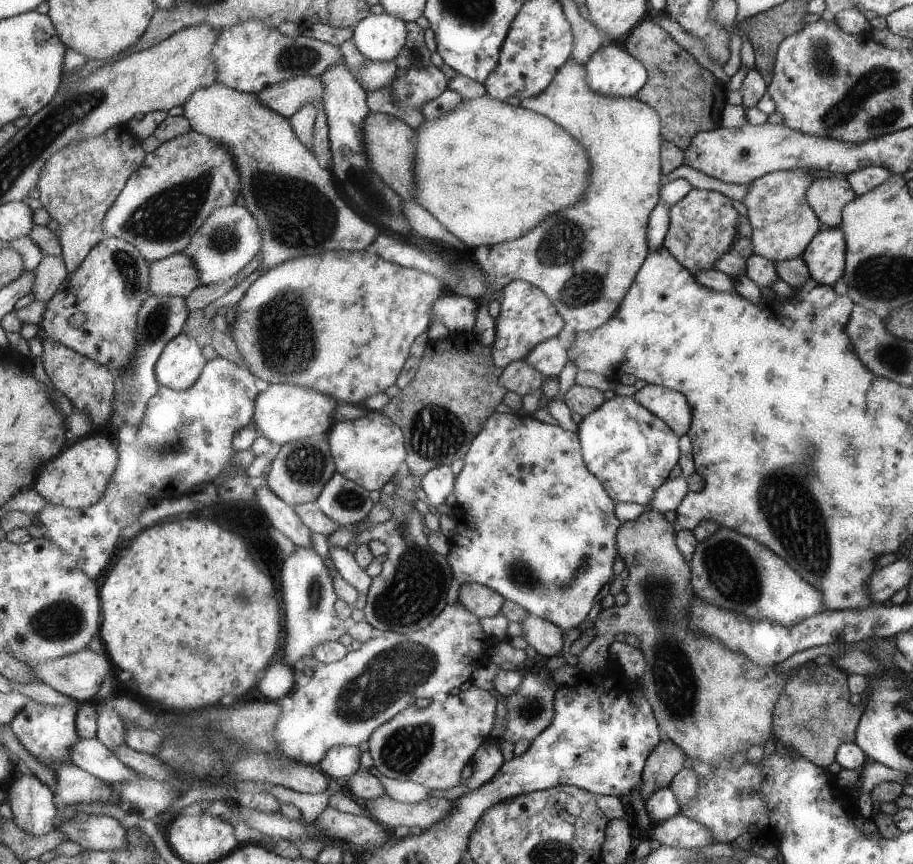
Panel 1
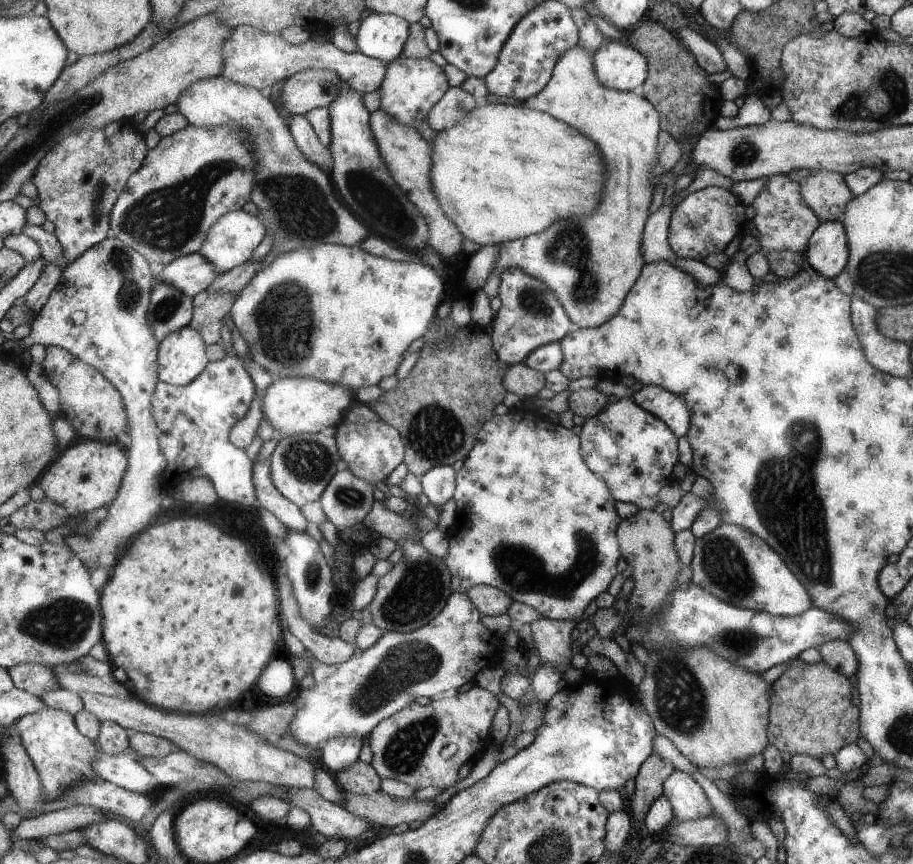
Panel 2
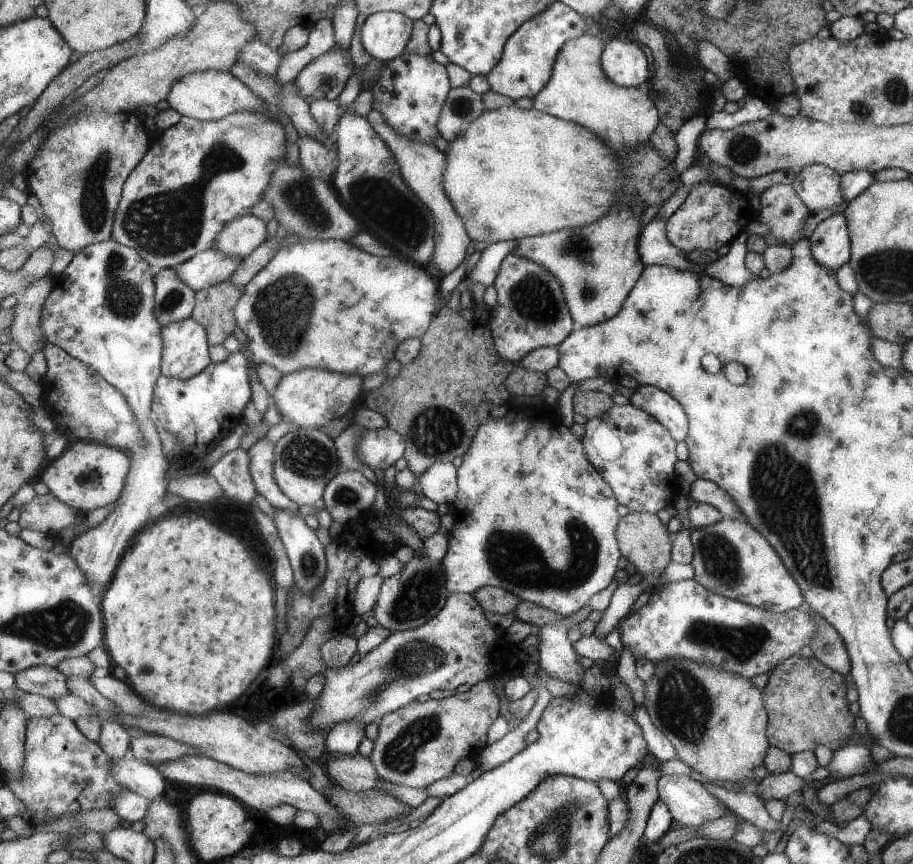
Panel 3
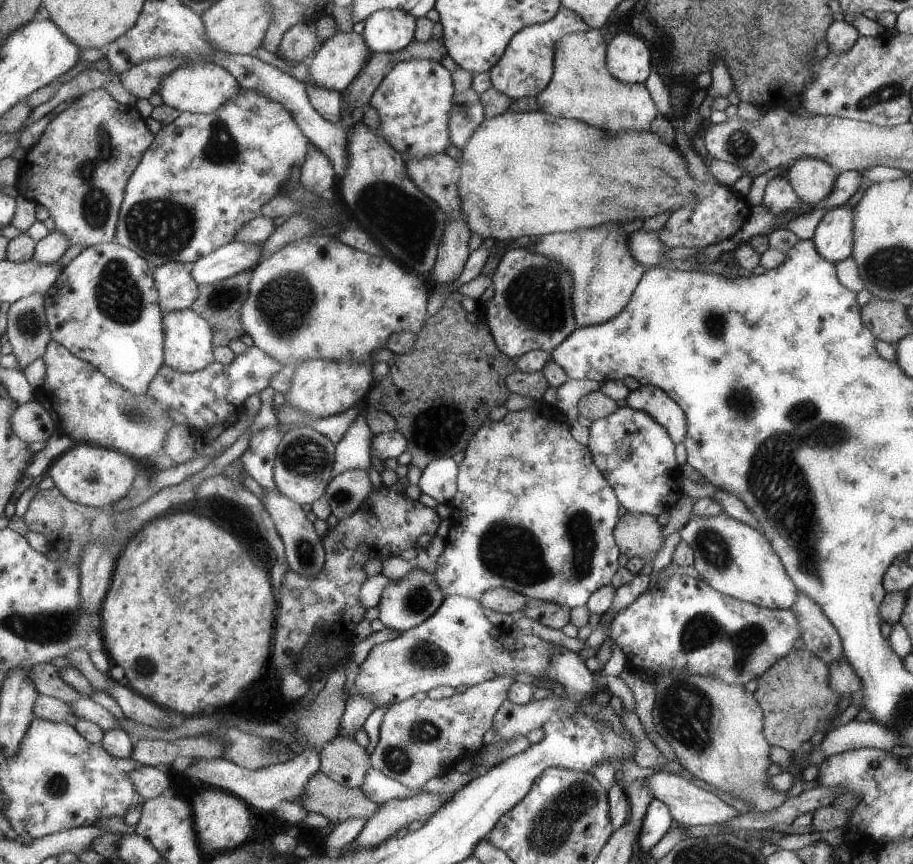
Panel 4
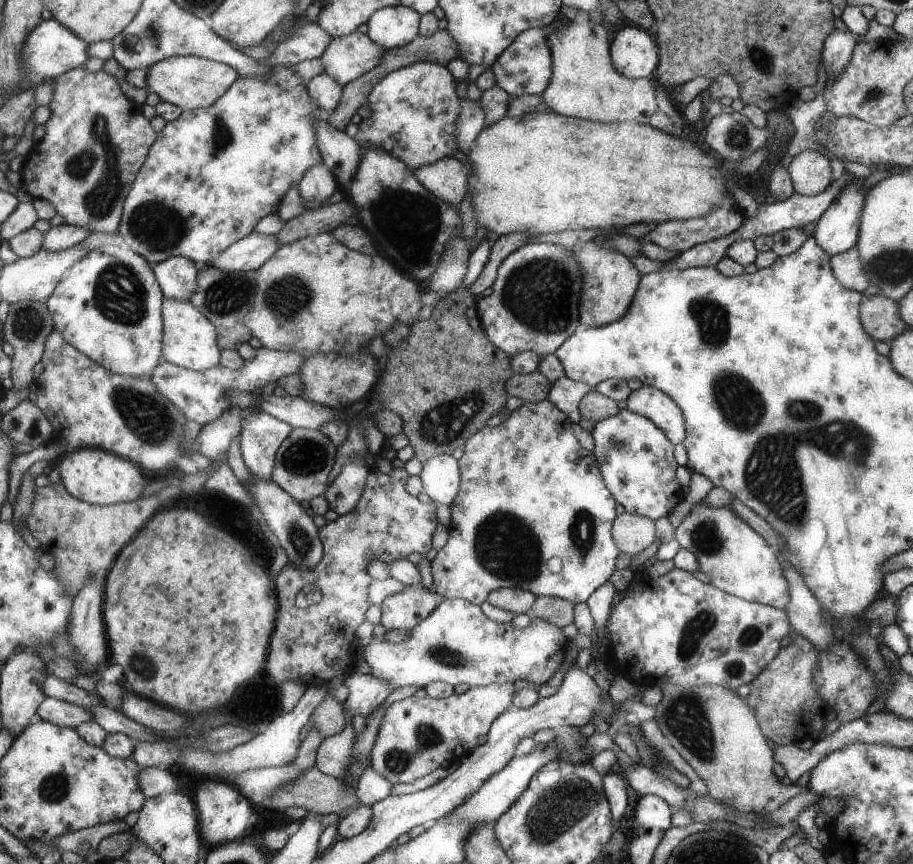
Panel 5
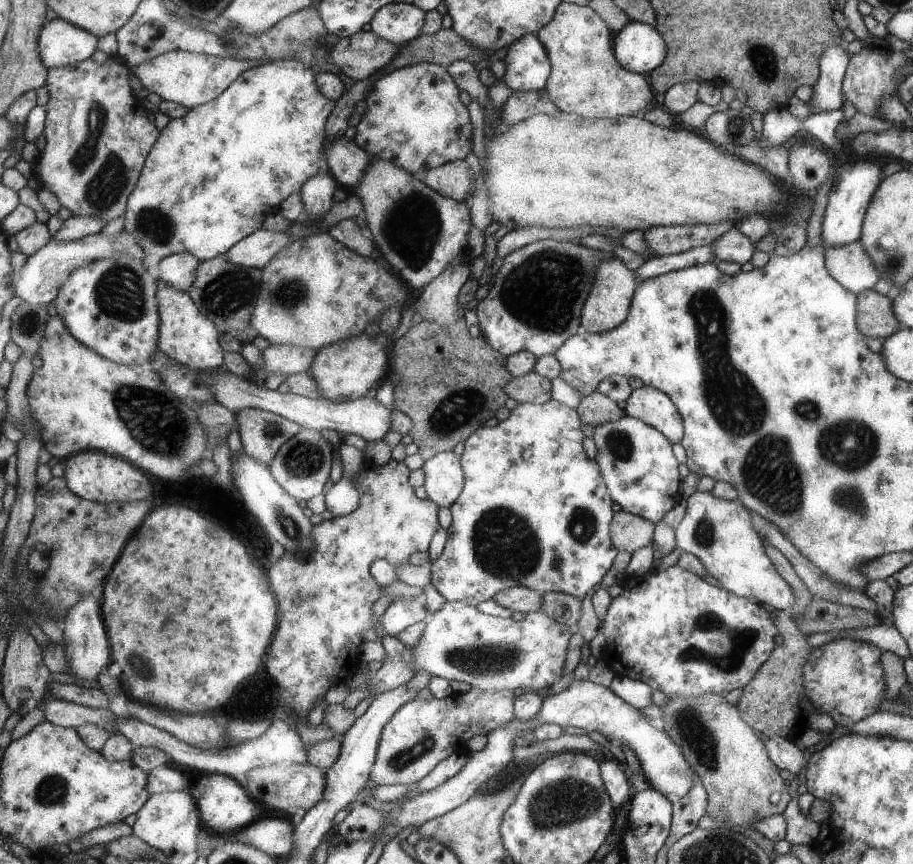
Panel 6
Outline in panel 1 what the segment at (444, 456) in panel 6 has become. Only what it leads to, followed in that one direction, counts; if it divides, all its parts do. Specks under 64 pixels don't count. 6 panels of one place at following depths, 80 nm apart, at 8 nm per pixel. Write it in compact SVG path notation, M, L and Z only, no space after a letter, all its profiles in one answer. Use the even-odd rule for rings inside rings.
M451 465L436 466L421 478L421 488L426 494L427 503L436 507L441 506L454 494L456 487L455 472Z

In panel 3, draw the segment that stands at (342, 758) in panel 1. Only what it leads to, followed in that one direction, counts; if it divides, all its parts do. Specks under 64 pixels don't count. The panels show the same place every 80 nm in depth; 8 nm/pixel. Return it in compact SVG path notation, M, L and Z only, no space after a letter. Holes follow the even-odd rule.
M357 721L337 723L328 732L327 752L331 759L338 754L354 755L359 752L361 741L365 738L365 727Z

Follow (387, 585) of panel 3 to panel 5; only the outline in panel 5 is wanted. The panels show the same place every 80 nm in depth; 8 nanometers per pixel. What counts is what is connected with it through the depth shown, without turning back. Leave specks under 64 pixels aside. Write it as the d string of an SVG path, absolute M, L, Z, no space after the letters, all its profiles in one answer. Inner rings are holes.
M403 586L403 589L384 598L381 603L381 622L388 630L403 629L413 630L420 622L423 622L437 608L435 591L430 592L421 586Z

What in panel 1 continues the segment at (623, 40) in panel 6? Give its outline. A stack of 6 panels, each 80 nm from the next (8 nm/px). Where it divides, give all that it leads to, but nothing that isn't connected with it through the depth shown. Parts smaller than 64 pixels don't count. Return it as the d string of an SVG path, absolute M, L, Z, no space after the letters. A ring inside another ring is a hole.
M603 43L584 63L587 86L608 97L633 97L646 84L646 67L622 44Z

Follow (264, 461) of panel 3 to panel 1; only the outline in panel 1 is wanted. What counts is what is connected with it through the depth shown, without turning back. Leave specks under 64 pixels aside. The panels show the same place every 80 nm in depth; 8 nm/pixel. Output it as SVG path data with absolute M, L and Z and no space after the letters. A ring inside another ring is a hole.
M261 474L256 481L255 498L267 511L273 525L296 546L310 547L313 531L300 519L295 507L275 494L266 484L267 475Z

